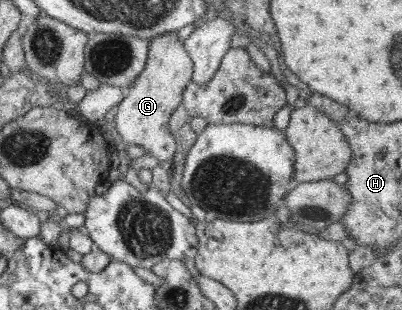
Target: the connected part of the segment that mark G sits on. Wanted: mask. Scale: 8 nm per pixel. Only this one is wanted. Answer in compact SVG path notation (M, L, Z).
M166 32L150 39L145 68L126 90L126 95L115 111L116 129L124 143L143 147L146 155L156 157L160 163L170 161L176 153L176 142L169 129L169 119L182 103L184 90L193 74L193 64L183 43L178 32Z

